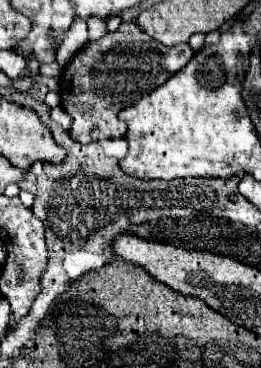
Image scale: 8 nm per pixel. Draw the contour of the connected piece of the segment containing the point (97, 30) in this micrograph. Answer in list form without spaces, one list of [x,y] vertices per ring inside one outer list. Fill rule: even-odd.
[[[90,16],[86,22],[90,24],[90,40],[100,40],[102,34],[108,32],[106,22],[102,18],[98,18],[98,16]]]

